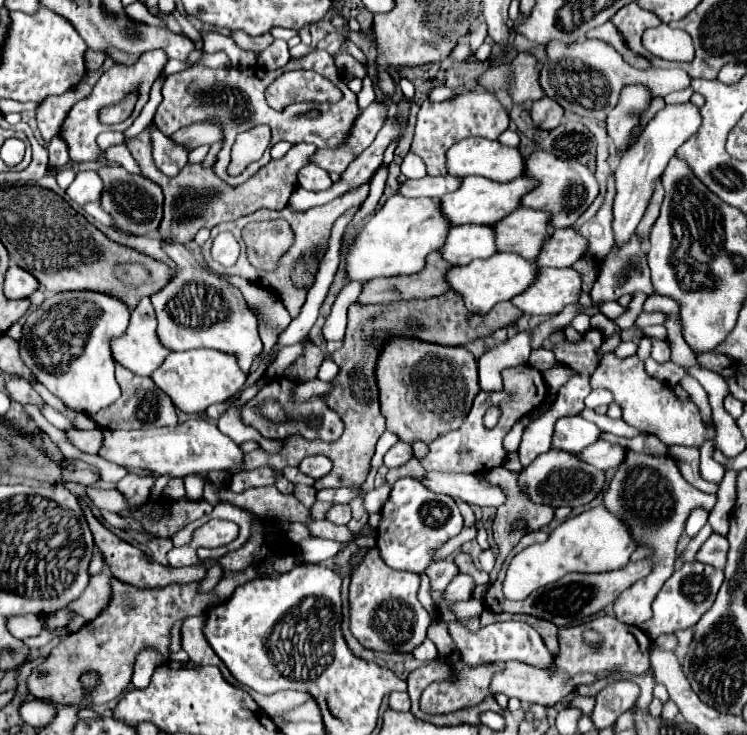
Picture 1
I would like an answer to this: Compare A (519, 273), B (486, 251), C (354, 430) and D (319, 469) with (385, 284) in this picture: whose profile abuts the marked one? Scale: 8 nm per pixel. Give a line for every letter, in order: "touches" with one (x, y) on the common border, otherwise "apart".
A: touches (446, 277)
B: touches (445, 258)
C: touches (402, 299)
D: apart

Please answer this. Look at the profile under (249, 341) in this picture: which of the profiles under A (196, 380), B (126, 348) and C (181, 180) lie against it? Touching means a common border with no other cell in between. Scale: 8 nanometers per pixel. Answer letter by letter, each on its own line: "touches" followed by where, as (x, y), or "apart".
A: touches (215, 349)
B: touches (157, 324)
C: touches (174, 242)

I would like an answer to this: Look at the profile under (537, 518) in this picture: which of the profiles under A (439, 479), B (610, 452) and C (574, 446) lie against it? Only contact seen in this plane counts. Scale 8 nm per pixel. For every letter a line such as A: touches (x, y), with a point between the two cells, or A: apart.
A: touches (501, 487)
B: apart
C: apart

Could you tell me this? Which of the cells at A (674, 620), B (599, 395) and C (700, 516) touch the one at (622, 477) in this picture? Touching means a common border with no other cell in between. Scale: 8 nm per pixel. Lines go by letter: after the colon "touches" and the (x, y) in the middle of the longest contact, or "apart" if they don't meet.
A: touches (656, 595)
B: apart
C: touches (689, 514)

